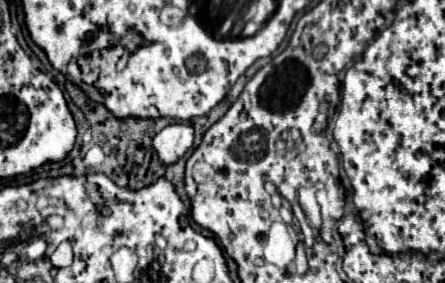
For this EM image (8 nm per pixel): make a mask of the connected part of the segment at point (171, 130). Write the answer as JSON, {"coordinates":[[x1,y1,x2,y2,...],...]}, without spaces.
{"coordinates":[[189,123,167,125,153,137,153,149,159,163,165,167,175,165,193,147,193,127]]}

